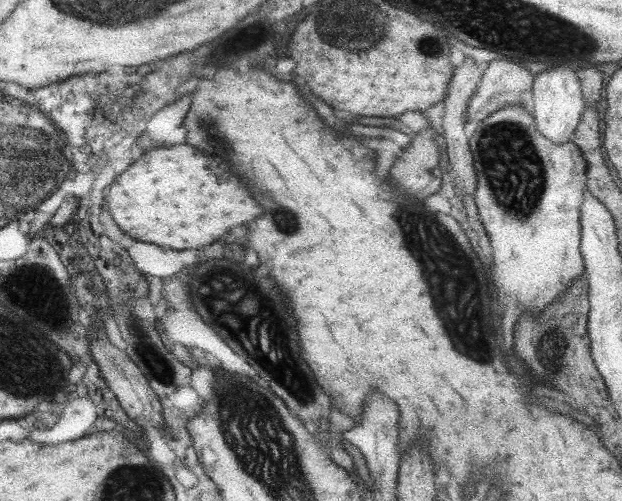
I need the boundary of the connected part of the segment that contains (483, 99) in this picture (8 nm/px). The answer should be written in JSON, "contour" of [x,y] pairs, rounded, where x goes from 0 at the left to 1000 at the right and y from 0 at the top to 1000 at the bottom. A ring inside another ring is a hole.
{"contour":[[[788,122],[777,140],[772,168],[752,198],[748,242],[773,242],[810,210],[841,212],[838,186],[852,178],[857,156],[857,146],[828,126]]]}

